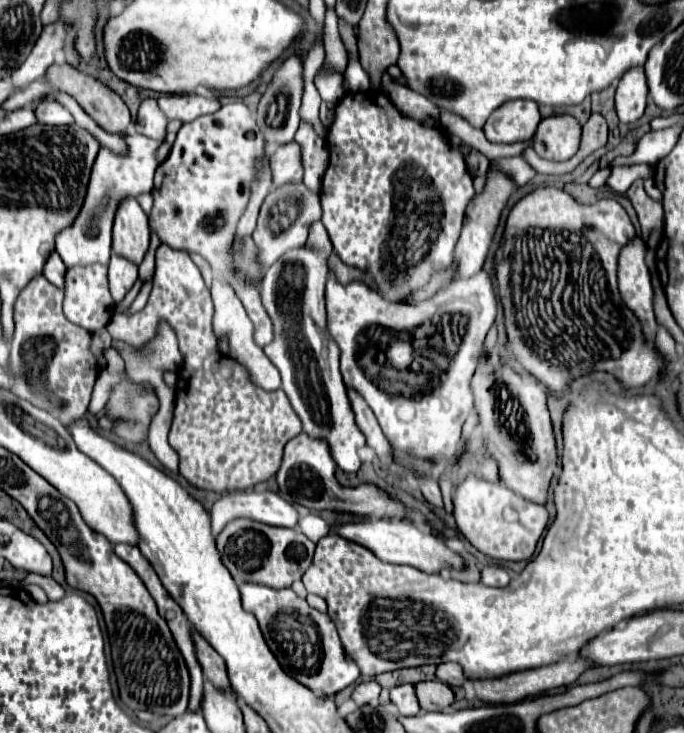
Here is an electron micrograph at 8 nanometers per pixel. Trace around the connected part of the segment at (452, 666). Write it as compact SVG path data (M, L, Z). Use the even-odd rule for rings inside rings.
M446 662L446 664L440 664L438 670L436 670L436 676L438 680L446 682L448 686L464 686L468 682L464 670L456 664L456 662Z

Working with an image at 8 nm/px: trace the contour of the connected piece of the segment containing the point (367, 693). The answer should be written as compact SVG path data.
M370 680L370 682L360 682L354 686L354 692L352 692L352 700L358 704L358 706L364 706L368 704L370 700L378 698L380 694L380 684Z

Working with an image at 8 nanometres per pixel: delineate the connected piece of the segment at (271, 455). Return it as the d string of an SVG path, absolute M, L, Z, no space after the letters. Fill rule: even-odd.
M160 244L156 250L156 272L154 272L154 288L148 298L144 310L128 316L114 314L108 332L114 340L122 340L130 346L136 342L148 342L156 336L160 322L168 322L178 338L178 348L182 354L182 364L178 368L178 384L176 384L176 406L174 406L174 420L170 428L170 446L180 456L180 474L194 486L212 490L212 492L226 492L226 490L246 490L258 482L266 482L272 478L280 464L284 446L290 438L302 432L302 422L290 400L286 398L284 390L264 390L256 386L246 370L246 366L238 364L226 354L220 354L216 344L216 334L212 328L214 318L214 304L210 298L210 290L206 288L198 266L190 260L188 252L170 248L168 244Z

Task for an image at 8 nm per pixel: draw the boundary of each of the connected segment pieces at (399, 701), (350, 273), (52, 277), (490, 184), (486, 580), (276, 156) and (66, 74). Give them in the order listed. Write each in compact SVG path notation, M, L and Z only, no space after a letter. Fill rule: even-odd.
M402 684L392 688L390 700L398 706L402 716L416 716L420 712L420 704L416 698L416 690L412 684Z
M332 254L332 256L328 258L328 266L334 270L334 274L338 276L338 280L344 282L344 284L348 284L348 282L352 282L352 280L362 280L362 282L364 282L364 278L366 278L360 270L352 268L352 266L346 266L344 262L340 262L340 258L336 260L336 254Z
M54 252L54 254L48 258L46 266L44 266L44 276L46 276L46 280L52 282L56 288L62 288L62 290L64 290L64 274L66 274L66 266L64 266L64 262L60 260L60 256Z
M488 170L488 180L486 180L486 190L478 196L472 198L472 202L468 204L468 210L466 210L466 218L464 218L464 228L462 228L462 234L460 234L460 240L456 244L456 252L454 252L454 264L452 264L452 270L454 270L454 280L460 280L460 278L470 278L472 274L480 272L486 258L488 258L488 252L490 252L490 244L492 244L492 238L496 234L496 228L498 228L498 222L500 222L500 214L510 198L510 194L516 190L514 182L500 174L500 172L492 172Z
M490 566L490 568L482 570L480 582L486 584L486 586L506 586L510 582L510 576L508 576L508 572L504 568Z
M296 142L280 146L270 154L270 172L274 188L292 182L302 182L304 170L300 162L300 148L296 146Z
M64 64L64 66L50 66L48 68L48 74L46 74L48 82L58 88L58 90L64 90L68 92L70 96L74 96L78 100L78 104L96 120L98 126L102 126L106 132L110 134L118 134L122 136L124 132L128 132L128 128L132 126L132 116L130 116L130 110L126 108L126 104L122 102L122 98L118 94L114 94L112 90L108 90L106 86L102 86L98 80L74 70L72 66Z

